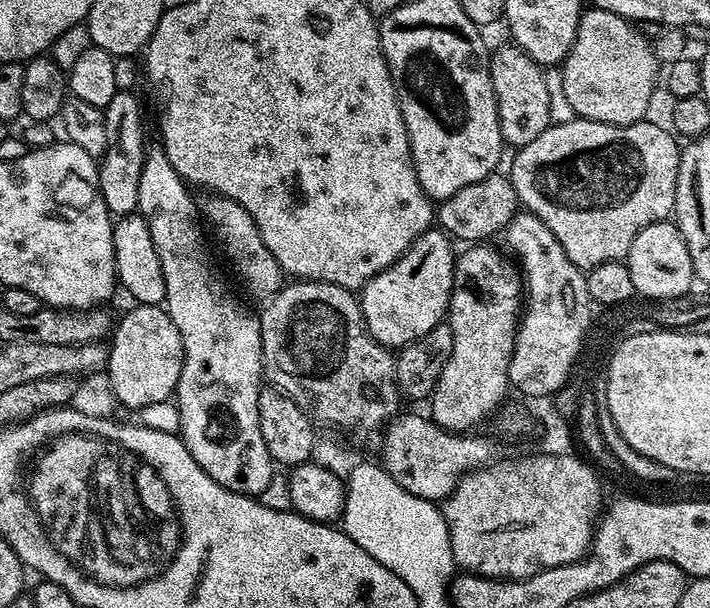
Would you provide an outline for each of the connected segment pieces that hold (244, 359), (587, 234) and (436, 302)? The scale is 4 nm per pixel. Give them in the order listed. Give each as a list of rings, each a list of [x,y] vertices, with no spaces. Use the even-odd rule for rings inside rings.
[[[153,143],[147,149],[141,177],[138,181],[138,214],[150,226],[150,238],[154,238],[154,250],[158,250],[158,262],[162,262],[162,274],[166,282],[166,311],[178,326],[178,334],[184,347],[182,374],[176,383],[174,405],[184,421],[178,427],[178,435],[186,450],[194,454],[194,462],[214,478],[226,490],[243,496],[255,497],[270,486],[274,475],[274,461],[266,450],[262,438],[262,426],[258,418],[258,394],[264,376],[265,342],[260,333],[260,321],[240,305],[240,300],[228,289],[218,265],[208,253],[204,232],[192,219],[198,216],[198,204],[192,201],[189,185],[170,166],[163,144]]]
[[[579,118],[565,124],[551,123],[534,142],[514,155],[510,179],[521,205],[547,226],[562,250],[566,250],[566,258],[582,270],[602,262],[624,260],[638,233],[673,215],[682,148],[667,127],[648,123],[614,126]]]
[[[443,230],[423,232],[391,266],[364,285],[358,296],[360,313],[364,315],[368,333],[379,344],[399,350],[430,334],[447,317],[457,257],[451,243]]]

